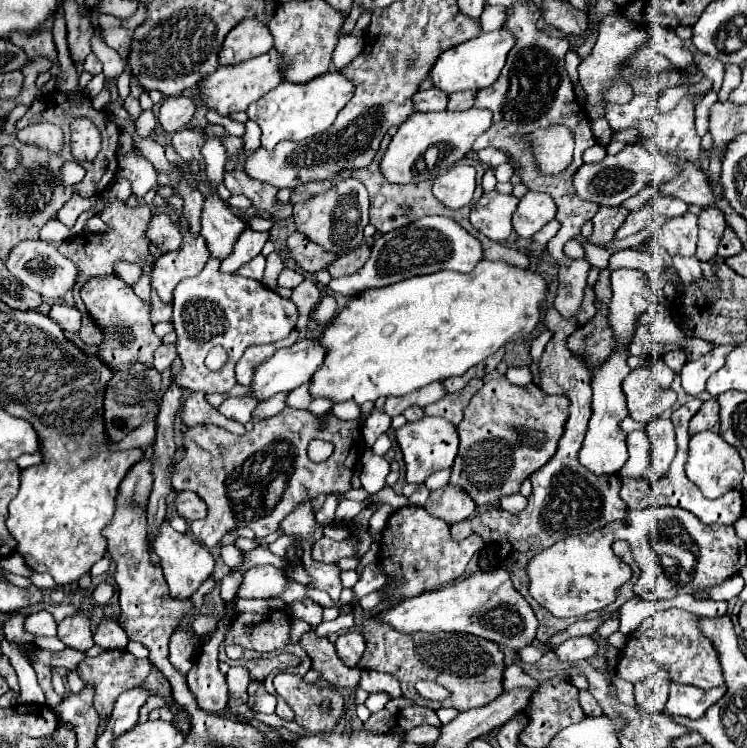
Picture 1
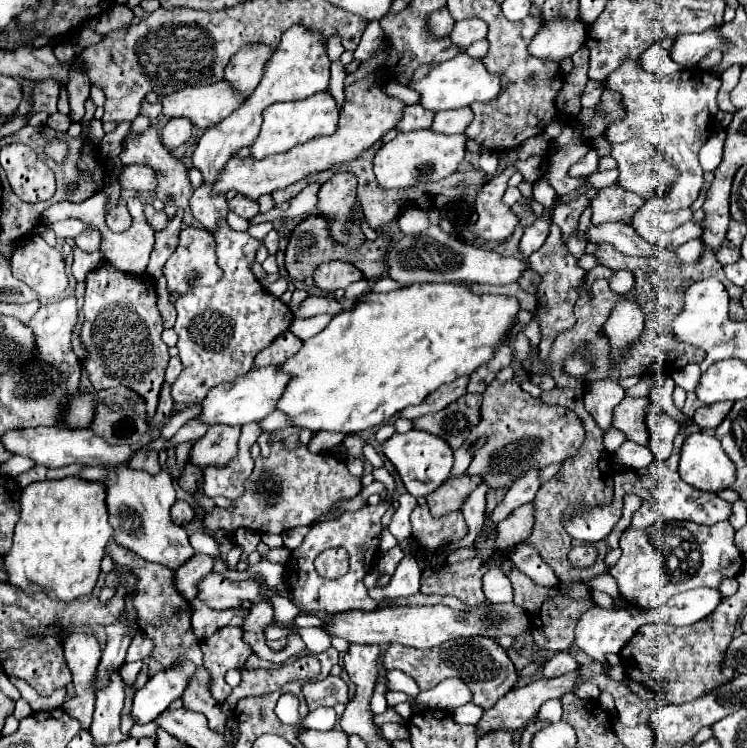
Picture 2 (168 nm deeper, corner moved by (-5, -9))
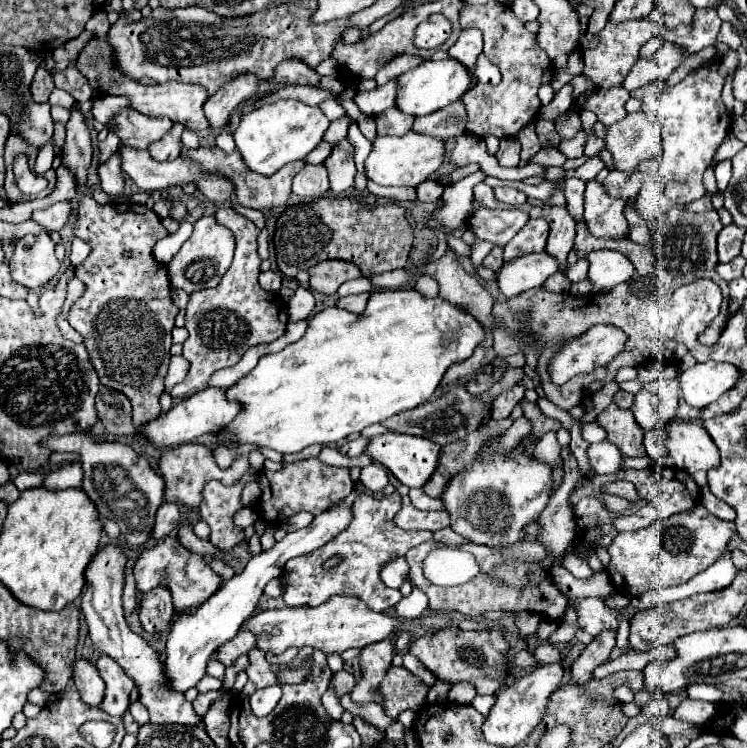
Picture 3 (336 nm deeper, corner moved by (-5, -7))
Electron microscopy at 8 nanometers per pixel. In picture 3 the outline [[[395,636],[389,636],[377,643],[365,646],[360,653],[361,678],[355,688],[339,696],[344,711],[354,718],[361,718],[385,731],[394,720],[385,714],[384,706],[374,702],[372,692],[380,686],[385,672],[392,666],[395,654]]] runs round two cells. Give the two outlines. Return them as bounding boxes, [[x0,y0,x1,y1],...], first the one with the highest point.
[[350,636,395,702],[339,692,394,731]]

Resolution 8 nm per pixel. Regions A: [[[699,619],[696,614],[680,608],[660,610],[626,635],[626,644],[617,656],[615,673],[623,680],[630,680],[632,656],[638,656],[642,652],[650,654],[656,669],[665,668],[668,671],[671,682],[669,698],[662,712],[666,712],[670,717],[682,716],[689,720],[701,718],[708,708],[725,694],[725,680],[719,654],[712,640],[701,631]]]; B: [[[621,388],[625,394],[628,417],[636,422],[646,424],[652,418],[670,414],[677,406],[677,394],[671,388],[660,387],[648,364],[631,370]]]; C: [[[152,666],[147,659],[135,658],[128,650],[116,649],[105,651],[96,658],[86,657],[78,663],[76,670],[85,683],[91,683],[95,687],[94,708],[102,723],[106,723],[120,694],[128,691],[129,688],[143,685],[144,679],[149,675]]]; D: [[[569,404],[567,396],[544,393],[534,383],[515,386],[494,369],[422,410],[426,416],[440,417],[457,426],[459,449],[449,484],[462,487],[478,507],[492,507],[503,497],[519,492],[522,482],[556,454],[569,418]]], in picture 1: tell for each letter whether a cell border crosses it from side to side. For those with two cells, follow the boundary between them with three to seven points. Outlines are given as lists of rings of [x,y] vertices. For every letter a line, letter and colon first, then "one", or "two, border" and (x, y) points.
A: two, border (671, 682), (686, 683), (699, 687), (702, 690), (721, 684), (724, 685)
B: one
C: one
D: two, border (481, 379), (482, 385), (467, 403), (458, 426)

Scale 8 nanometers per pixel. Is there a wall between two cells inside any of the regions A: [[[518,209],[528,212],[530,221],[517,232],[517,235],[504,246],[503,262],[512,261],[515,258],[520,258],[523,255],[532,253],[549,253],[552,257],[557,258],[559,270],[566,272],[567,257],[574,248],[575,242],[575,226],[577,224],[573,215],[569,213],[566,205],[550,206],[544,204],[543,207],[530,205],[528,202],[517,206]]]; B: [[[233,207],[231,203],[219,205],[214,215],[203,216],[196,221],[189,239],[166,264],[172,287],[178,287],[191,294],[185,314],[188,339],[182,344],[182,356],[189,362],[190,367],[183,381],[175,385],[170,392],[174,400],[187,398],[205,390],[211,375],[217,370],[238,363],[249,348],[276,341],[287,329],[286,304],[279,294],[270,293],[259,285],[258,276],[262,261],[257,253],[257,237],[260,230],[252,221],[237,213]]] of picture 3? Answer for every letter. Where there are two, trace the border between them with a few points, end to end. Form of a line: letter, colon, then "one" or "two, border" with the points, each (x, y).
A: two, border (530, 218), (542, 217), (549, 225), (549, 235), (546, 240), (545, 251)
B: two, border (214, 215), (234, 236), (233, 257), (228, 269), (214, 287), (195, 290), (191, 294)

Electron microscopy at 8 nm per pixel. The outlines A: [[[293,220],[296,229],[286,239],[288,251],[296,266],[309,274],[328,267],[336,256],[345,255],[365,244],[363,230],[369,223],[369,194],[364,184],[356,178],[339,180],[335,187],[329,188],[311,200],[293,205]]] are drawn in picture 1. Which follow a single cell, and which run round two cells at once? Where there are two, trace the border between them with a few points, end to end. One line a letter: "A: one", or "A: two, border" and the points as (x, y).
A: two, border (295, 231), (298, 230), (309, 240), (332, 251), (336, 255)

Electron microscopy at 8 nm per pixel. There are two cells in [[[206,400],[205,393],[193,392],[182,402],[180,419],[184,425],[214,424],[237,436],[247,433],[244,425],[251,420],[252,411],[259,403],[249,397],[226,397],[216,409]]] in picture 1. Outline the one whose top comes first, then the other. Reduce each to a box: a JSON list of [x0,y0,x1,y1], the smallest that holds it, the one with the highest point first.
[[180,392,247,436],[217,397,258,425]]

